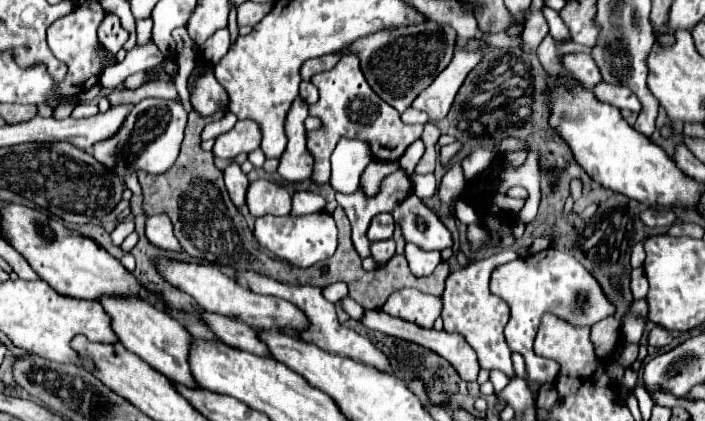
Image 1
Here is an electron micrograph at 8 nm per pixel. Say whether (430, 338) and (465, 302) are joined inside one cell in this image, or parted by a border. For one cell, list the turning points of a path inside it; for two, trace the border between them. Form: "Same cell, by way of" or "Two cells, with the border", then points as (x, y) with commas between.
Two cells, with the border (444, 330), (447, 332), (460, 333), (460, 335), (463, 335), (466, 338), (466, 341), (474, 348), (474, 351), (476, 351), (481, 368)

